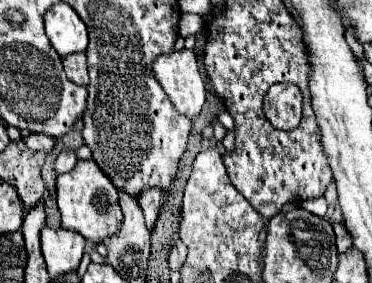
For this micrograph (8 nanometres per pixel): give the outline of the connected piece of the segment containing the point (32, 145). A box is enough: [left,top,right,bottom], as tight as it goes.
[22,133,54,153]

